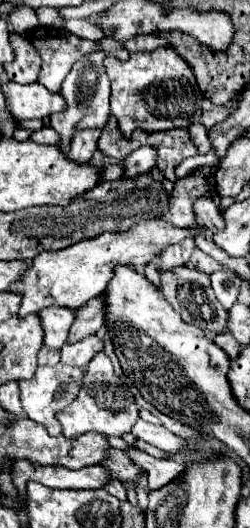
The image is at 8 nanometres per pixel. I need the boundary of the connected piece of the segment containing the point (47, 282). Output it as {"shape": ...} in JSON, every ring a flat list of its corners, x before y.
{"shape":[[160,218,154,220,140,220,130,230,124,232,106,232,98,238,80,240,64,250,58,252,42,252,34,258,34,264,22,276,20,292,22,292,22,306,20,316,38,312,46,306,64,306,70,310,78,310,90,298,100,296,114,276,116,266,132,266,144,268,152,262,166,246,178,244,184,238,196,238,198,228,176,228]]}

